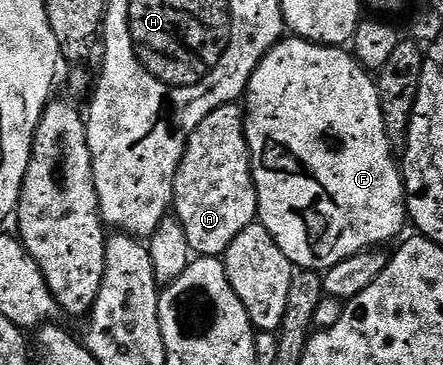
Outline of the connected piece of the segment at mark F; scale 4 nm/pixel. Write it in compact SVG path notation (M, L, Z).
M284 38L279 44L275 44L264 56L264 61L256 67L252 81L248 83L246 93L246 131L248 134L249 149L256 150L263 140L269 140L274 147L280 148L280 156L276 156L269 162L268 168L264 164L257 163L254 168L256 182L256 197L258 198L259 223L270 230L274 242L290 258L290 262L300 270L327 270L335 264L350 259L371 249L379 249L387 240L392 240L404 228L404 223L409 223L408 201L404 191L404 173L401 165L392 157L394 147L391 138L388 137L387 124L384 121L383 106L380 101L380 89L373 73L369 72L351 51L340 46L326 44L312 44L308 40L299 38Z

